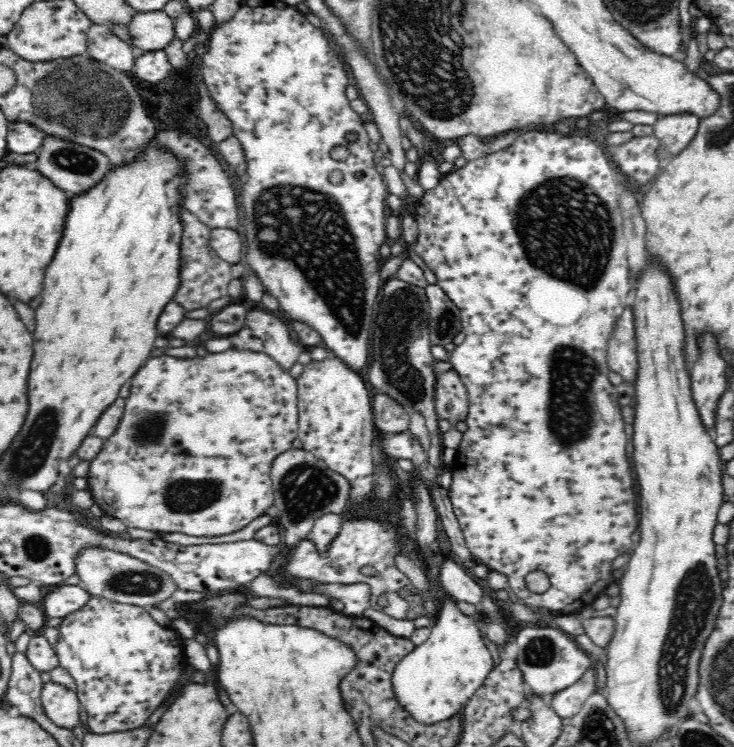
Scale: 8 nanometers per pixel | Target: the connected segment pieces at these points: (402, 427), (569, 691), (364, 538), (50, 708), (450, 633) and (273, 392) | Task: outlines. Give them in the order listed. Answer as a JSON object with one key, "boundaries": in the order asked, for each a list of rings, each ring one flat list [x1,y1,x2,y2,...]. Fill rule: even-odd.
{"boundaries":[[[382,394,372,395,374,422,377,432,402,433,409,431,411,416,396,399]],[[590,668,578,682,552,696,551,708,561,719,572,718,582,710,586,699,596,692,595,668]],[[364,518,344,522,325,555,318,553,310,538,301,540,291,548,289,559,284,562,285,570,299,578,313,578,325,585,366,583,371,588,371,607,374,610,397,619,410,618,410,606,398,592,411,582,394,563,394,556,400,553,402,544,401,530,394,524,381,522,379,519]],[[52,681,43,684,41,703,48,718,60,728,72,731,84,722,78,695,62,685]],[[446,598,433,618,430,637,395,666,393,687,397,701,418,722,434,724,459,714,469,698,492,672,492,656,484,643,485,625,458,608,458,601]],[[232,349,220,354,208,354,206,358,172,358,158,356,148,360,131,379,132,388,126,399,124,416,114,434,104,442,100,452,90,461,89,491,95,504,111,518,122,520,127,527,142,528,155,533,179,532,190,536,212,538,224,536,242,530,252,520,262,516,273,505,273,485,271,482,271,466,276,457,292,449,292,442,298,438,298,384,297,380,285,372,271,357,250,350]]]}

